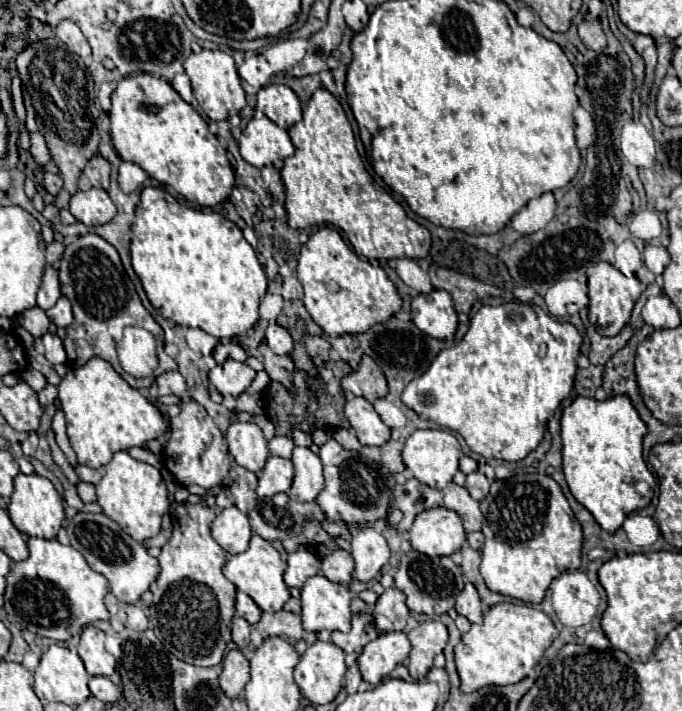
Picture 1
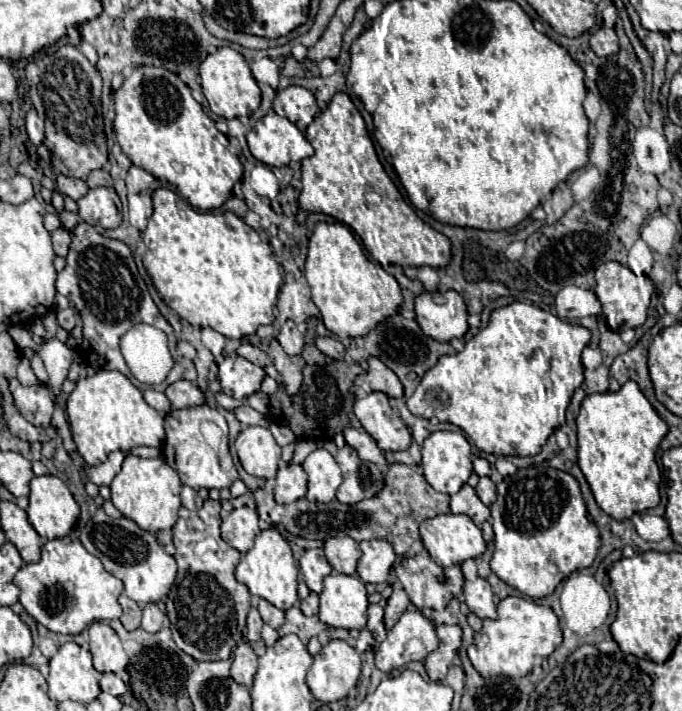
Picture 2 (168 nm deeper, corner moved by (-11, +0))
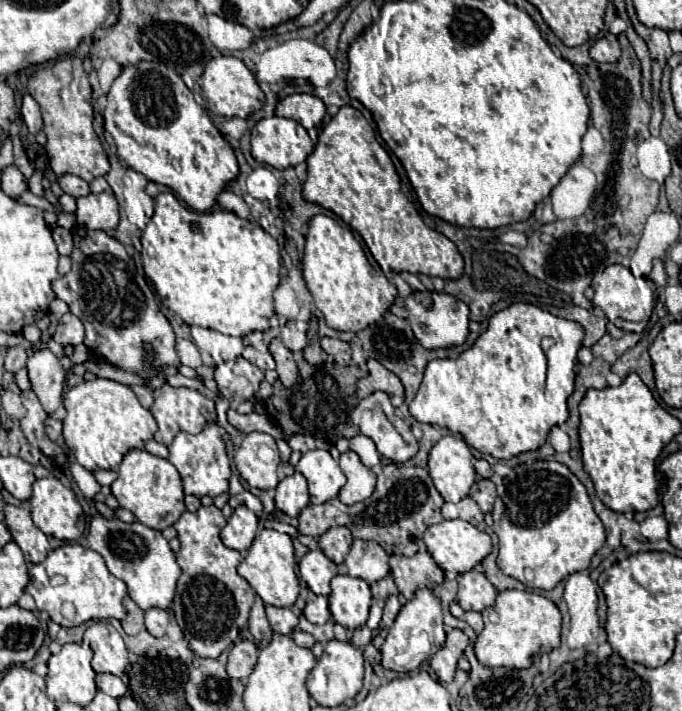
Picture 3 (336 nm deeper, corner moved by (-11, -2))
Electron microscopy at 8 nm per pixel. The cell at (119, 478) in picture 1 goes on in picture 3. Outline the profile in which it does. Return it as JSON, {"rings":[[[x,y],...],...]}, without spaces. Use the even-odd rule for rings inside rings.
{"rings":[[[135,448],[123,456],[117,474],[119,476],[111,484],[111,492],[117,498],[119,506],[131,510],[141,524],[155,530],[165,530],[167,526],[173,526],[179,520],[179,516],[185,512],[183,482],[177,468],[169,460],[153,456],[147,450]]]}

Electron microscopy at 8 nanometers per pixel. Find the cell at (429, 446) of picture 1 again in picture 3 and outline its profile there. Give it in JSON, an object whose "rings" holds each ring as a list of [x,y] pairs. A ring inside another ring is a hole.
{"rings":[[[445,436],[433,446],[429,476],[445,502],[459,502],[469,494],[475,482],[475,468],[473,454],[461,436]]]}

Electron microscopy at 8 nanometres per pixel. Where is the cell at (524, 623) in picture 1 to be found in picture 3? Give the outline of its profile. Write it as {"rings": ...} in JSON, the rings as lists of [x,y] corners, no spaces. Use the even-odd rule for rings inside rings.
{"rings":[[[503,590],[497,596],[495,606],[483,612],[485,628],[477,636],[475,654],[483,666],[505,666],[505,668],[529,668],[533,654],[547,646],[547,652],[559,646],[561,634],[561,612],[559,608],[541,594],[527,590]]]}

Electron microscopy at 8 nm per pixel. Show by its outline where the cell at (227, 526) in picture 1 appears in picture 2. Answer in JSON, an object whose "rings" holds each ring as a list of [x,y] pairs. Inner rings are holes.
{"rings":[[[249,506],[235,508],[229,512],[227,518],[223,518],[221,524],[221,536],[227,544],[237,548],[241,554],[251,550],[255,536],[261,532],[257,524],[257,512]]]}

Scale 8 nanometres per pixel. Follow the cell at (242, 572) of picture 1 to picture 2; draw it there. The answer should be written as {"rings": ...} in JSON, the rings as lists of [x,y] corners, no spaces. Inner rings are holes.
{"rings":[[[267,528],[267,530],[257,534],[255,546],[247,554],[243,554],[243,558],[235,570],[235,578],[241,584],[245,584],[251,594],[265,598],[267,602],[271,602],[279,610],[287,610],[299,600],[299,596],[297,596],[299,564],[295,562],[293,554],[291,554],[291,546],[277,530]]]}

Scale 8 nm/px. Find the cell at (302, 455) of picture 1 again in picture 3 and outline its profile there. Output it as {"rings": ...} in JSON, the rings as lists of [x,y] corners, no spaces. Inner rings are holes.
{"rings":[[[309,450],[295,464],[295,472],[301,472],[309,484],[311,504],[323,504],[337,498],[345,486],[345,474],[331,458],[329,450]]]}

